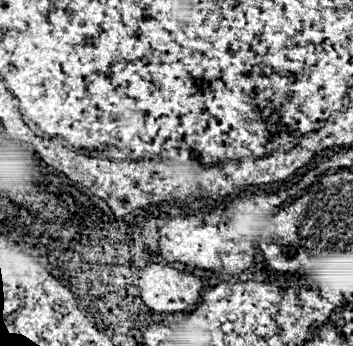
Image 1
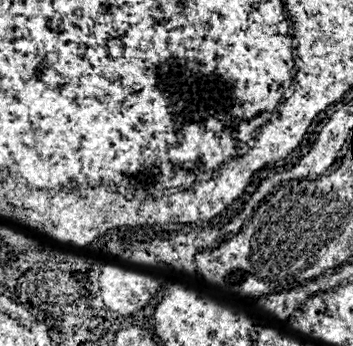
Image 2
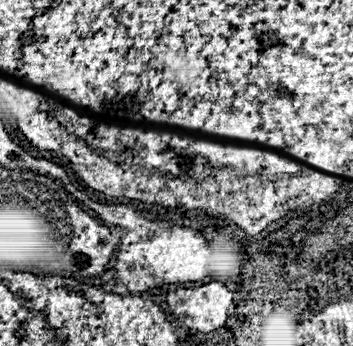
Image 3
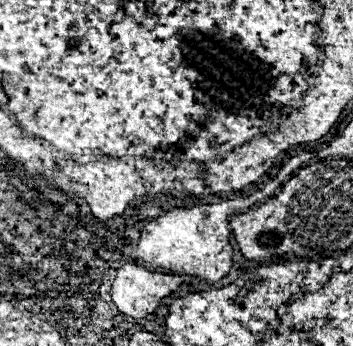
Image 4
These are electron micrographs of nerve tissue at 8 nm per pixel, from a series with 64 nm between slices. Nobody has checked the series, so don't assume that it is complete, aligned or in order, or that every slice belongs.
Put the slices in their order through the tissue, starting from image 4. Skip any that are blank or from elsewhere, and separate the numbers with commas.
4, 2, 3, 1

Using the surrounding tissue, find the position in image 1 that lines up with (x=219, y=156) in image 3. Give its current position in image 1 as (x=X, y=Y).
(x=163, y=142)

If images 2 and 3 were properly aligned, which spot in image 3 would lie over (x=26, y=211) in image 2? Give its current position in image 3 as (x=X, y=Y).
(x=296, y=196)

